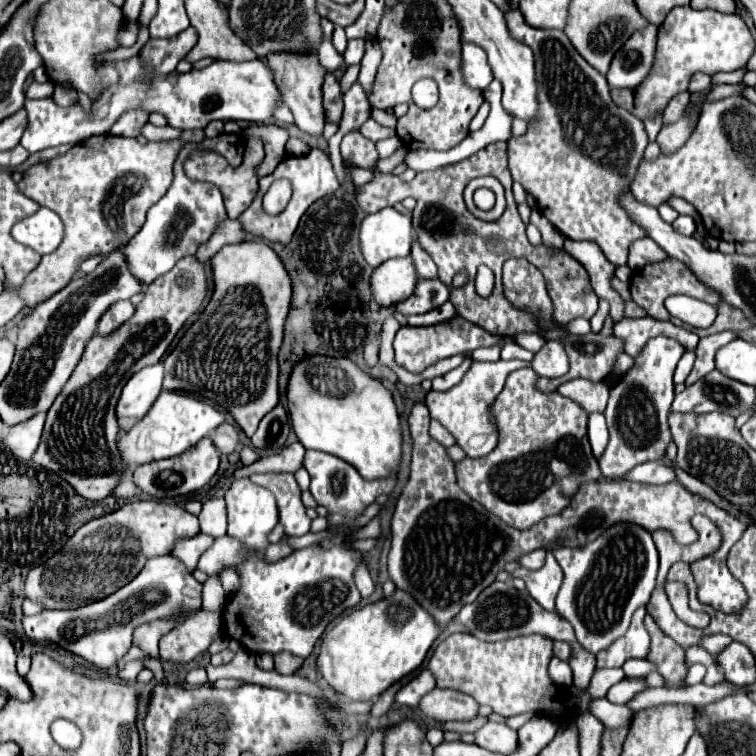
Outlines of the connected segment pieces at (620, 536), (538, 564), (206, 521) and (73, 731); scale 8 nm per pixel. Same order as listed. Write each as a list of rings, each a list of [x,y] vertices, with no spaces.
[[[617,524],[609,530],[605,530],[595,542],[583,546],[583,548],[555,548],[553,550],[555,560],[563,568],[563,586],[557,594],[557,612],[571,622],[575,628],[577,642],[591,654],[597,654],[605,648],[609,648],[619,636],[623,636],[631,624],[631,618],[637,608],[649,604],[651,592],[655,590],[655,578],[659,568],[659,556],[657,548],[653,544],[651,534],[635,524]]]
[[[541,548],[541,550],[535,550],[533,554],[525,556],[525,558],[519,558],[519,564],[523,568],[529,568],[529,570],[539,570],[545,564],[545,556],[547,556],[547,550]]]
[[[207,500],[203,504],[203,510],[199,514],[199,524],[201,532],[209,534],[213,538],[225,536],[227,534],[227,514],[225,514],[225,500]]]
[[[55,720],[51,724],[51,734],[53,734],[55,742],[59,746],[63,746],[63,748],[73,750],[73,748],[77,748],[81,744],[81,732],[79,732],[79,728],[75,724],[67,722],[67,720]]]

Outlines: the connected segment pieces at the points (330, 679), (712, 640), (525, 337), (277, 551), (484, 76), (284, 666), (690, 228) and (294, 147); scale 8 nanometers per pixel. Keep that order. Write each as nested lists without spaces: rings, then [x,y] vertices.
[[[397,590],[379,602],[355,608],[323,636],[317,672],[347,700],[375,700],[391,684],[421,666],[439,634],[441,628],[435,618],[409,592]]]
[[[711,634],[711,636],[703,636],[703,640],[699,642],[699,646],[705,648],[707,652],[711,652],[711,654],[719,654],[729,642],[731,642],[729,636],[723,636],[723,634]]]
[[[521,332],[517,336],[517,344],[521,344],[523,348],[531,350],[531,352],[539,352],[545,346],[545,338],[541,338],[539,334],[529,334],[529,332]]]
[[[277,542],[277,544],[271,544],[271,546],[265,550],[265,558],[263,558],[263,560],[269,562],[269,564],[273,564],[273,562],[279,562],[279,560],[287,558],[291,552],[293,552],[293,550],[291,550],[287,544]]]
[[[461,42],[461,48],[463,48],[463,58],[461,58],[463,82],[469,88],[483,92],[493,80],[493,72],[491,72],[489,60],[487,60],[487,54],[477,44]]]
[[[281,652],[281,654],[275,656],[275,670],[279,674],[293,674],[301,664],[303,664],[303,658],[291,656],[287,652]]]
[[[679,216],[673,222],[673,226],[675,226],[675,230],[679,230],[685,236],[693,236],[693,232],[695,232],[695,222],[693,222],[691,216]]]
[[[289,138],[285,145],[285,151],[287,154],[293,156],[303,156],[303,154],[307,154],[307,152],[309,152],[309,148],[307,148],[307,144],[302,140]]]

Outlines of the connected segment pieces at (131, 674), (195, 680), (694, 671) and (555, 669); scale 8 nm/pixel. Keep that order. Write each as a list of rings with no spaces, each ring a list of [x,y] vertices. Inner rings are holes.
[[[137,658],[137,660],[131,660],[125,664],[125,668],[119,672],[119,676],[127,682],[135,682],[137,674],[145,668],[145,658]]]
[[[193,668],[193,670],[187,674],[187,684],[189,684],[191,688],[207,686],[209,680],[207,680],[207,674],[205,674],[205,668]]]
[[[694,664],[688,672],[688,676],[683,680],[684,686],[692,686],[701,683],[705,675],[705,667],[701,664]]]
[[[553,658],[551,664],[549,664],[549,676],[559,686],[571,686],[571,680],[573,680],[573,674],[571,674],[569,664],[567,662],[561,662],[557,658]]]

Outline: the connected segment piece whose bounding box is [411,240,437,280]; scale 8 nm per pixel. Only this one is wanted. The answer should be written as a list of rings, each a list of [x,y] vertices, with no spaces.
[[[417,240],[413,242],[411,258],[413,258],[415,266],[417,266],[417,274],[419,274],[419,278],[423,278],[423,280],[437,280],[437,268],[435,268],[435,262],[433,262],[431,256],[419,246]]]

